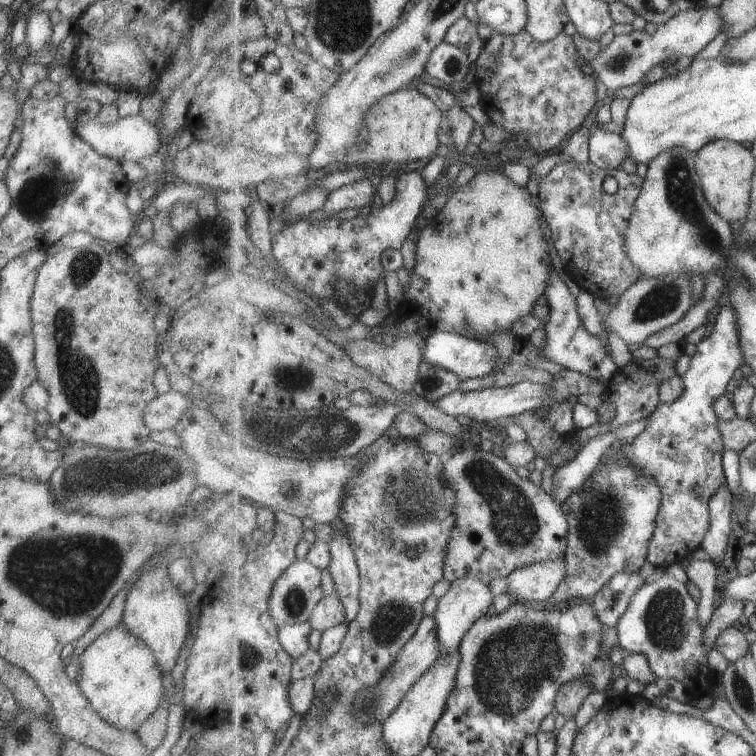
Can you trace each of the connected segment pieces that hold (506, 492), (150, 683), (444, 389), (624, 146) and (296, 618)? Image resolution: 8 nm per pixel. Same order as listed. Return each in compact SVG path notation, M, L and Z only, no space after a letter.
M469 445L452 455L447 464L445 479L454 490L459 491L456 502L456 530L452 534L451 545L448 546L445 576L450 582L464 576L475 576L489 585L496 578L508 578L515 570L524 566L552 562L567 556L568 534L571 530L567 511L534 480L529 477L522 478L504 456L498 456L490 449Z
M123 621L96 637L78 655L76 662L80 666L80 690L100 718L117 729L135 732L166 695L162 683L164 673L156 664L152 649L140 638L132 636Z
M426 360L421 364L421 374L423 376L421 389L430 402L438 402L444 396L456 392L465 381L456 372L450 372L446 368L436 368Z
M593 123L593 126L594 132L592 132L592 140L590 141L591 160L606 170L620 169L622 162L626 158L630 158L630 146L628 146L627 140L623 134L608 132L602 125Z
M306 558L293 564L276 582L275 590L272 592L271 613L280 627L288 624L304 624L311 620L316 607L326 596L322 578L324 570Z

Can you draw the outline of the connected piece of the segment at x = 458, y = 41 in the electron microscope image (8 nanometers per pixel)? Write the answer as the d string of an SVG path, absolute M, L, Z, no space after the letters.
M463 16L448 30L446 42L460 46L462 50L468 52L474 61L477 60L487 43L482 40L478 25L470 20L468 16Z

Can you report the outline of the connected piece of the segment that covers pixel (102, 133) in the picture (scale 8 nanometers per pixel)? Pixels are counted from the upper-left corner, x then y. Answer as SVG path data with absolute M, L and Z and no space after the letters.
M140 113L132 117L119 117L114 124L103 124L98 122L98 119L90 120L90 122L76 122L74 128L100 154L110 156L120 162L140 160L140 158L164 151L162 136L159 136L158 128L142 117Z

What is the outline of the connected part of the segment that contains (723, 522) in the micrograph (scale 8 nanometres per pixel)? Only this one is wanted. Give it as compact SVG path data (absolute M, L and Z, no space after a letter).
M726 478L724 486L720 486L720 490L716 490L716 494L712 496L712 528L701 546L710 554L713 563L721 563L729 550L728 546L730 546L732 530L734 530L732 528L734 500L736 500L735 492L728 488Z

